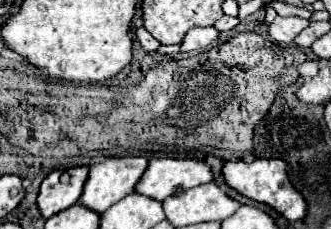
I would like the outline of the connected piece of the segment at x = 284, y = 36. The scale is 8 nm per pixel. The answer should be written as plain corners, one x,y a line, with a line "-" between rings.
275,17
275,21
269,25
269,35
275,43
289,45
307,25
309,21
301,17

